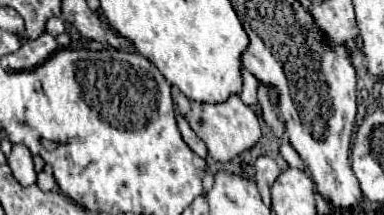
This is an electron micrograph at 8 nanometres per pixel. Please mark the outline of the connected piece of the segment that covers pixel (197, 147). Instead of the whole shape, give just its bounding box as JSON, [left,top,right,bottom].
[176,116,206,158]

